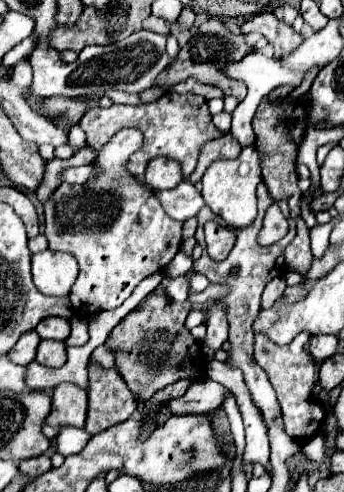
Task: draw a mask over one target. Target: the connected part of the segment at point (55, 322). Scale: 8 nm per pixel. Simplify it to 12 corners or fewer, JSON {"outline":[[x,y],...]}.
{"outline":[[41,320],[35,328],[43,340],[67,340],[69,320]]}

